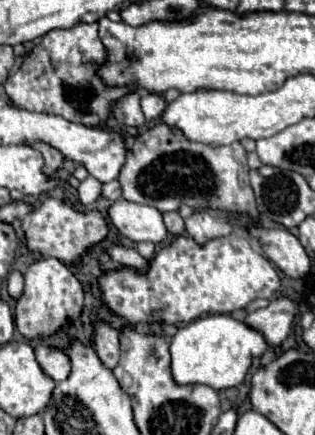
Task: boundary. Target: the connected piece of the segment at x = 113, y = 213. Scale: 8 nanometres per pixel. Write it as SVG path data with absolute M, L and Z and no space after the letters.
M119 198L109 206L107 214L109 222L131 242L147 240L159 244L167 236L163 216L153 206L141 206L135 202L127 202L125 198Z

